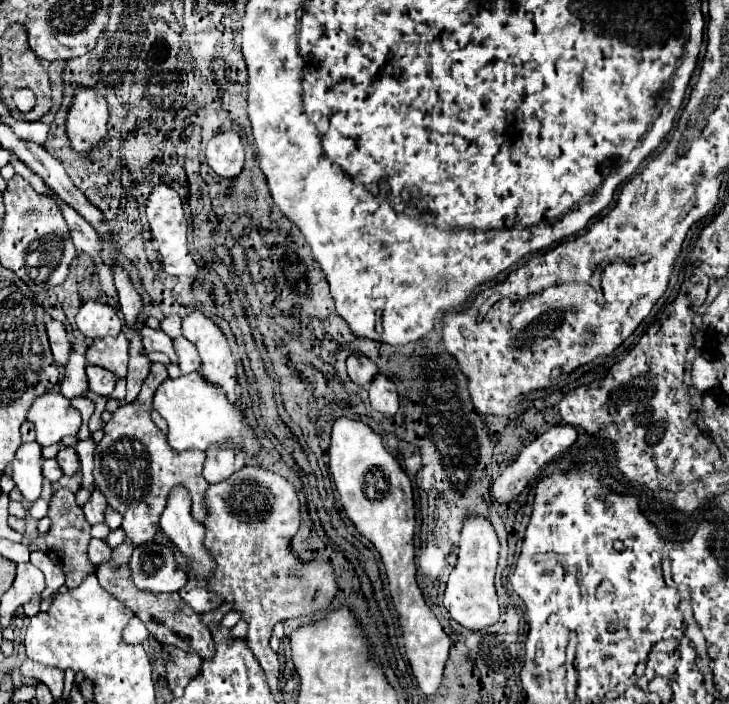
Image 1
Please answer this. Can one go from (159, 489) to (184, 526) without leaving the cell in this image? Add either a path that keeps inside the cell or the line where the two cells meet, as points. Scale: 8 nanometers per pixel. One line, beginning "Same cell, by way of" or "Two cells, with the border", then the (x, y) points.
Two cells, with the border (160, 525), (160, 518), (168, 505), (168, 498), (171, 497), (171, 493), (175, 489), (181, 487)

